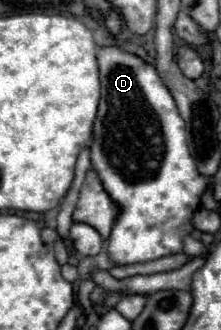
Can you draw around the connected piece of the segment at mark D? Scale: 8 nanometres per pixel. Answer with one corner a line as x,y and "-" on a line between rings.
101,46
97,50
97,62
101,72
101,102
89,150
93,170
97,170
105,190
109,190
109,196
121,206
121,218
117,218
109,236
109,256
115,264
125,266
177,254
183,250
183,236
193,230
191,216
205,192
205,178
197,174
197,166
193,166
193,158
185,142
185,122
155,66
147,64
137,54
121,50
119,46

